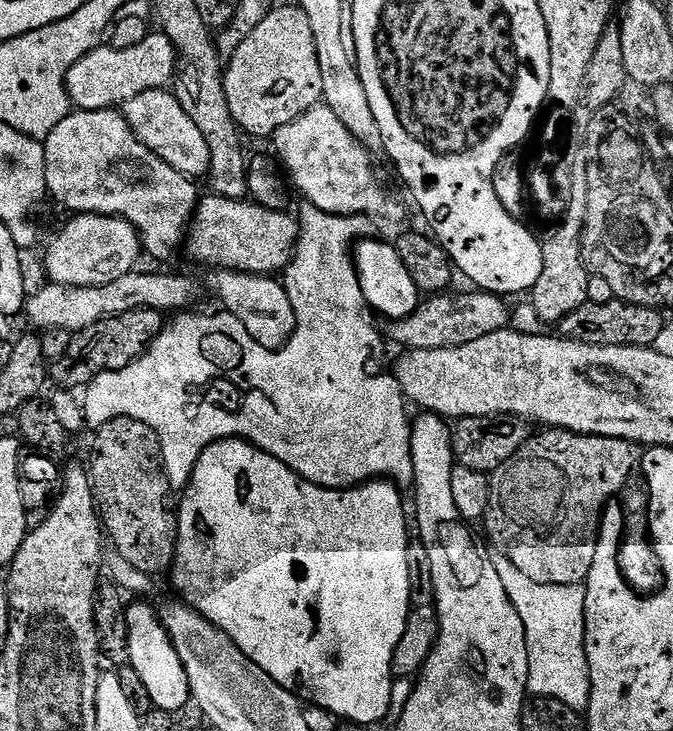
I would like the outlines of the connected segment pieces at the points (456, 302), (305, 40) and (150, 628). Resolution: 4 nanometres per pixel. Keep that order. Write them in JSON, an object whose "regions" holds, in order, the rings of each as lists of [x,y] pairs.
{"regions":[[[[468,290],[461,296],[436,294],[425,299],[410,315],[391,321],[386,328],[389,341],[401,344],[401,349],[438,350],[466,346],[466,342],[475,342],[477,338],[486,338],[486,334],[500,332],[510,324],[510,308],[501,297],[491,292]]],[[[299,6],[273,7],[231,53],[224,69],[224,93],[241,133],[275,137],[282,126],[317,107],[324,98],[322,66],[310,18]]],[[[136,604],[133,608],[131,605],[127,609],[130,666],[138,670],[138,678],[146,682],[146,691],[150,693],[153,709],[176,714],[179,708],[190,704],[186,670],[182,666],[182,658],[178,658],[178,650],[174,650],[168,631],[158,619],[157,613],[153,609],[152,612],[144,604]]]]}

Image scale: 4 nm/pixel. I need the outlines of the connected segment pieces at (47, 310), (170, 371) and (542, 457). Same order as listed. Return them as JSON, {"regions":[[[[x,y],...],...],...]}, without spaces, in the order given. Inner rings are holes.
{"regions":[[[[134,270],[130,274],[122,274],[122,278],[114,278],[114,282],[106,282],[106,286],[94,286],[93,288],[75,288],[74,286],[62,286],[61,284],[45,283],[45,288],[40,288],[29,295],[23,310],[23,315],[36,330],[61,328],[73,334],[80,332],[86,326],[94,326],[94,322],[105,320],[118,314],[126,314],[130,310],[139,308],[152,308],[156,312],[176,314],[181,310],[188,310],[192,303],[200,296],[200,284],[191,280],[188,276],[171,276],[168,272],[140,272]]],[[[307,202],[301,203],[300,212],[298,211],[298,223],[300,225],[300,237],[296,243],[295,263],[300,264],[328,264],[328,296],[324,292],[295,292],[289,291],[290,306],[294,306],[296,315],[296,329],[289,338],[287,344],[275,350],[266,346],[258,346],[254,338],[234,318],[227,310],[219,310],[213,316],[188,316],[192,314],[180,314],[175,317],[173,322],[165,323],[164,329],[158,334],[158,338],[151,346],[140,355],[130,366],[126,366],[117,372],[104,372],[98,378],[94,378],[92,383],[87,385],[86,391],[82,396],[84,406],[84,422],[88,426],[99,426],[110,422],[116,416],[129,416],[138,422],[146,422],[154,434],[158,434],[158,442],[162,446],[162,458],[164,459],[164,473],[168,479],[168,485],[173,490],[183,490],[188,487],[190,478],[194,474],[194,466],[206,450],[216,440],[248,440],[256,448],[266,450],[278,462],[290,466],[302,478],[314,482],[319,488],[354,488],[358,484],[367,484],[370,480],[387,478],[395,482],[401,489],[408,490],[412,487],[412,438],[408,431],[410,428],[409,409],[402,390],[398,386],[395,375],[384,372],[371,372],[368,367],[372,360],[376,360],[384,352],[385,337],[378,329],[372,325],[374,313],[364,301],[360,279],[356,273],[356,261],[354,259],[354,245],[365,239],[377,235],[373,217],[370,216],[339,216],[338,214],[326,214],[326,210],[320,210],[318,206]]],[[[548,428],[541,432],[544,432],[541,436],[533,435],[527,440],[514,458],[502,462],[491,472],[490,506],[486,506],[482,527],[488,535],[487,543],[499,555],[514,562],[526,578],[563,588],[584,584],[590,574],[590,566],[594,566],[604,510],[627,486],[632,471],[635,473],[639,469],[642,448],[622,438],[583,436],[577,432],[564,432],[560,428]]]]}

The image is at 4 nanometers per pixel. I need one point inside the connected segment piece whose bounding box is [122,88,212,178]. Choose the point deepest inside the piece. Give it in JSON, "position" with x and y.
{"position":[157,118]}

